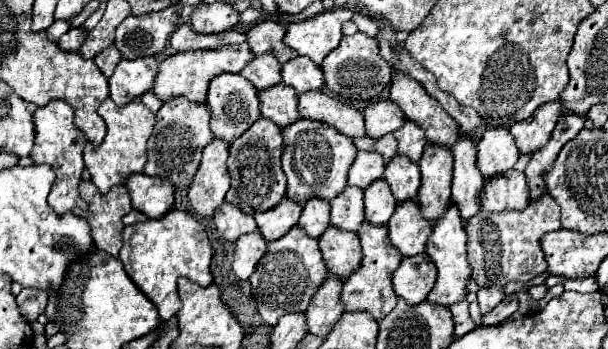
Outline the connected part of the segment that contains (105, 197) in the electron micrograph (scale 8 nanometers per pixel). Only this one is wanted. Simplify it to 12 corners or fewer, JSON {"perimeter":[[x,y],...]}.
{"perimeter":[[79,184],[87,210],[73,210],[91,226],[97,250],[119,256],[129,190],[121,184],[99,194]]}

